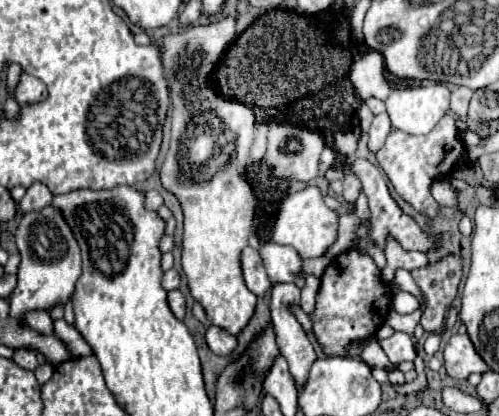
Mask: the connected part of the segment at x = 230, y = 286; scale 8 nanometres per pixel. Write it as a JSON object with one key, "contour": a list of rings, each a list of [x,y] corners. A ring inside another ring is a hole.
{"contour":[[[221,18],[161,40],[165,48],[161,58],[173,100],[171,146],[161,166],[161,184],[177,196],[183,208],[181,266],[189,292],[203,306],[211,326],[221,326],[233,336],[247,326],[257,304],[257,296],[243,282],[239,262],[239,254],[255,230],[257,214],[255,192],[243,176],[255,136],[255,114],[241,102],[219,96],[209,76],[235,38],[235,20]]]}

